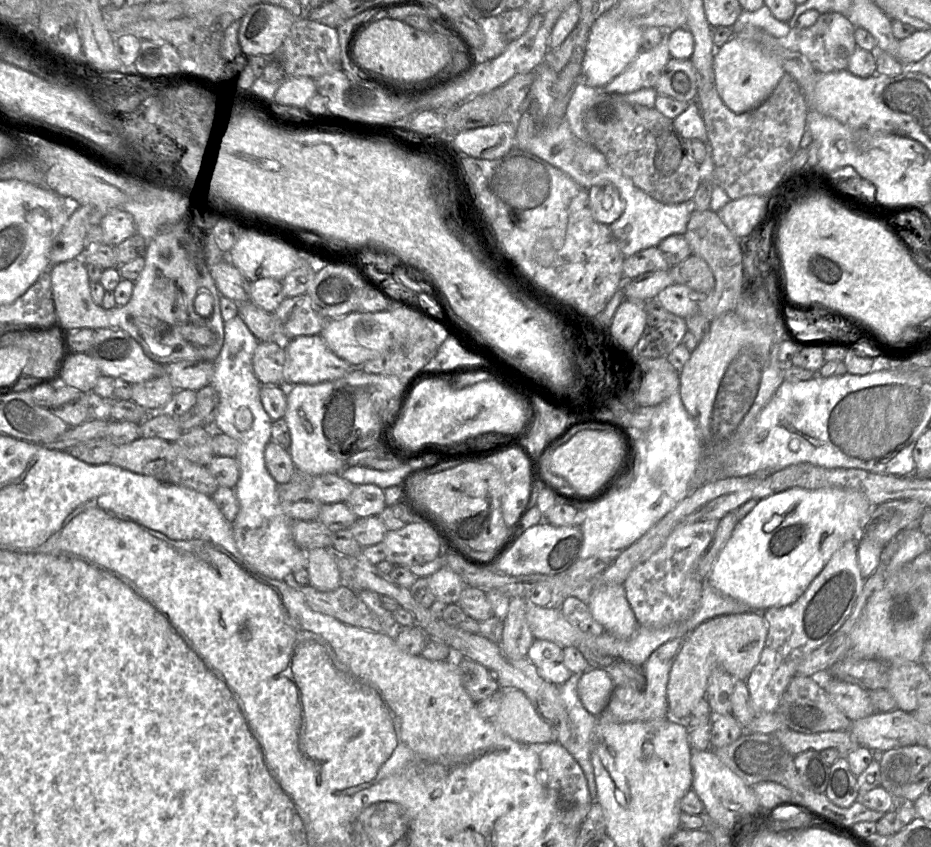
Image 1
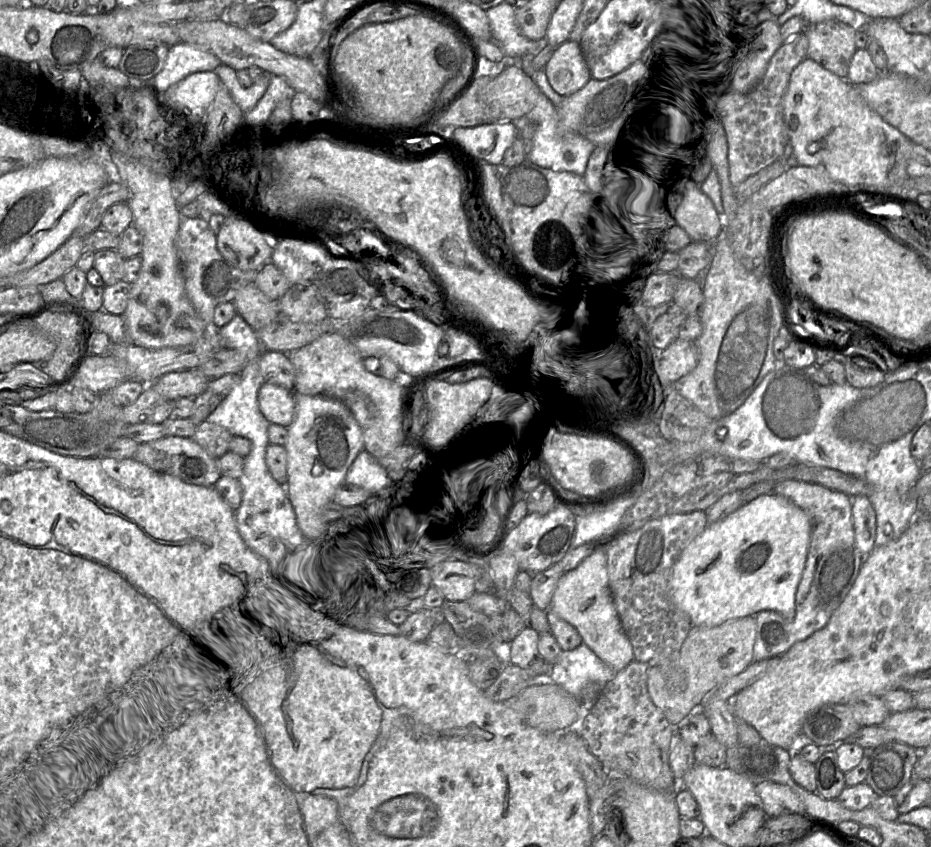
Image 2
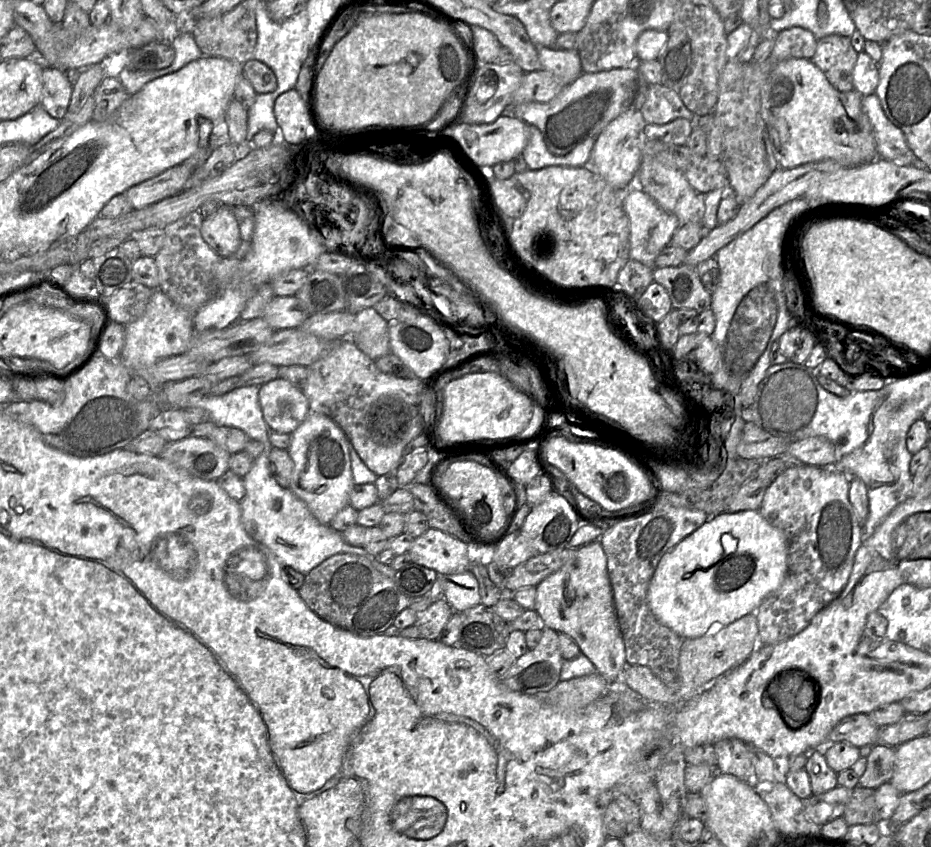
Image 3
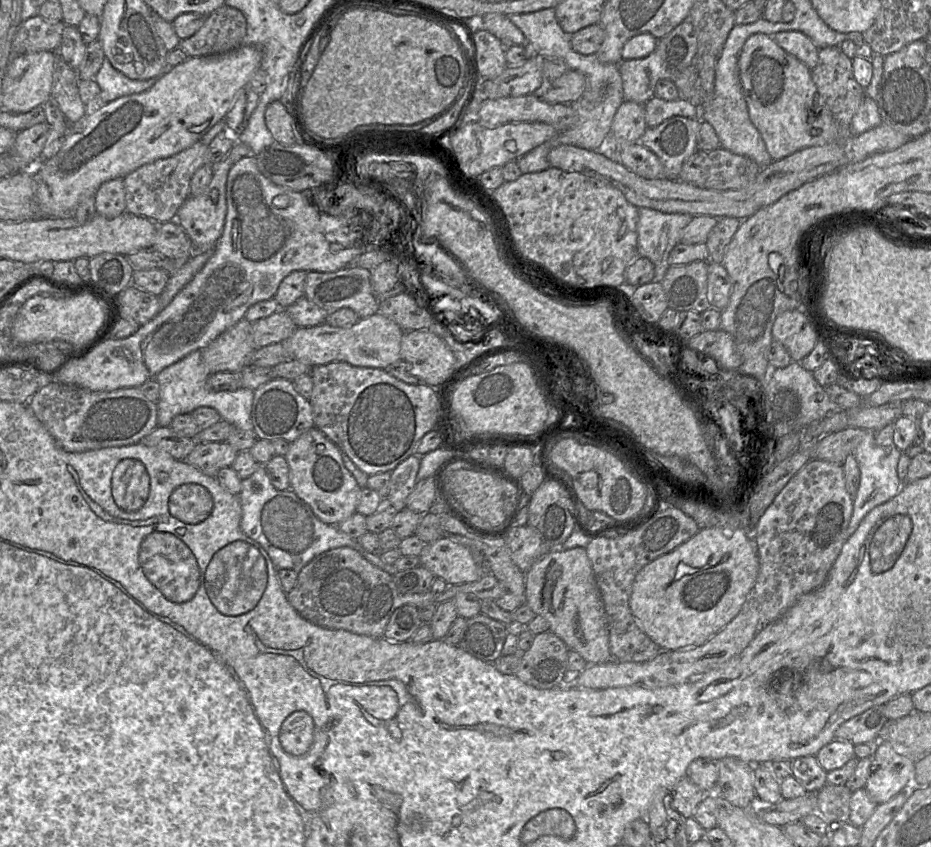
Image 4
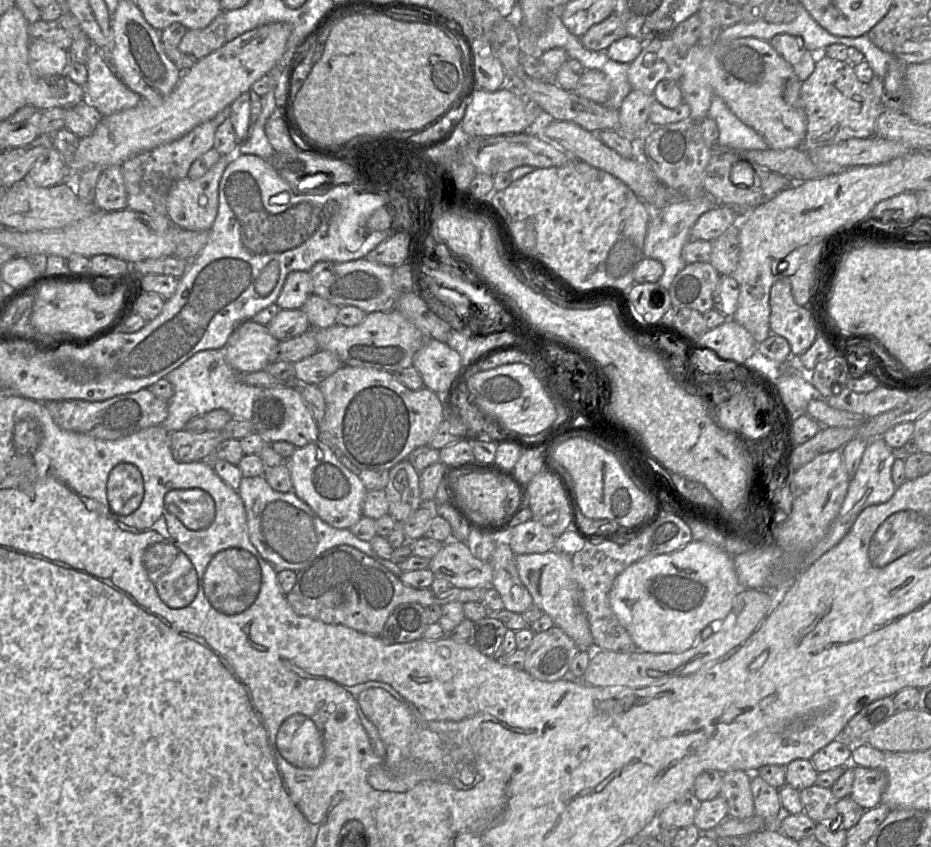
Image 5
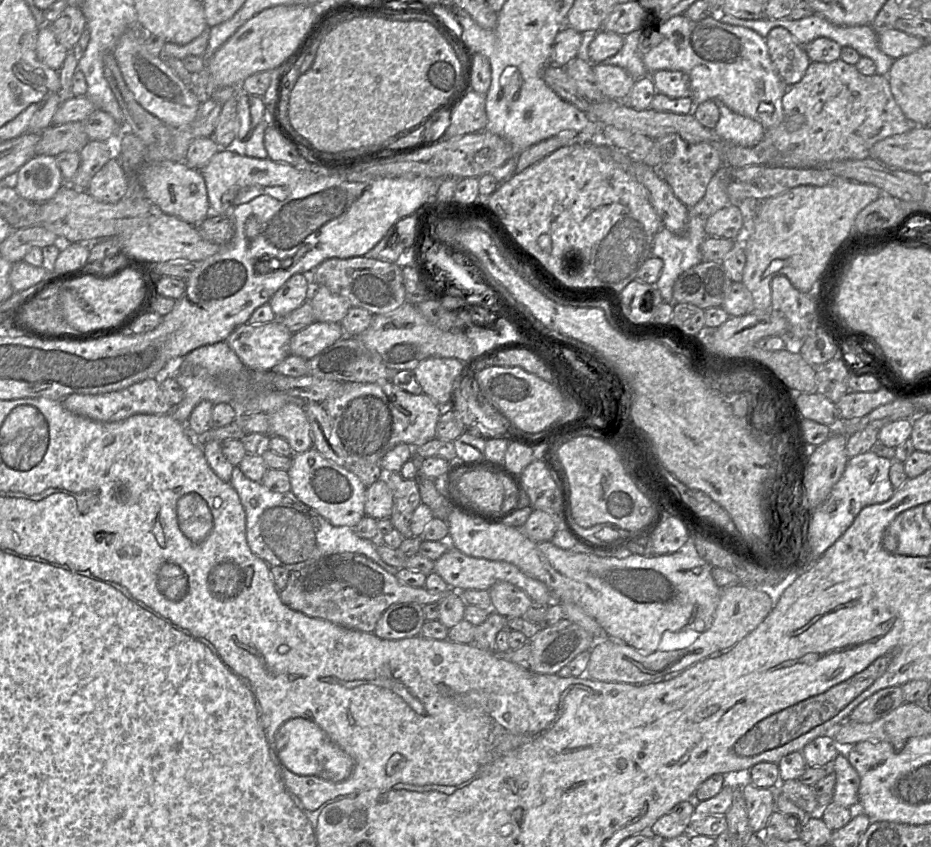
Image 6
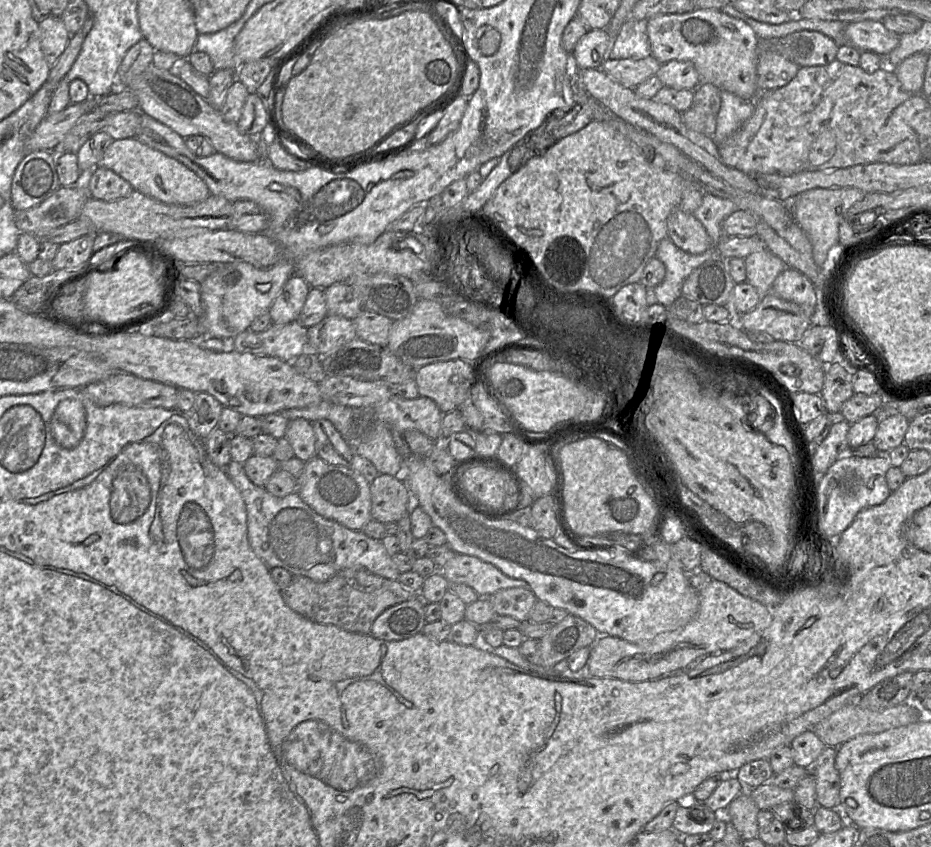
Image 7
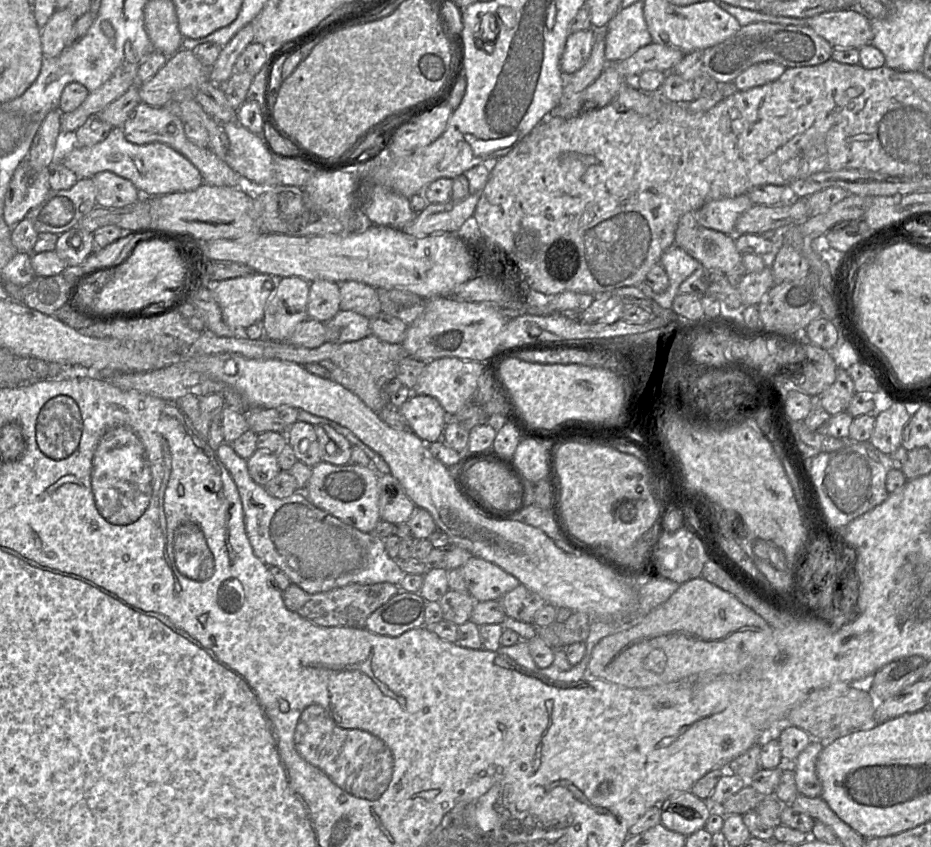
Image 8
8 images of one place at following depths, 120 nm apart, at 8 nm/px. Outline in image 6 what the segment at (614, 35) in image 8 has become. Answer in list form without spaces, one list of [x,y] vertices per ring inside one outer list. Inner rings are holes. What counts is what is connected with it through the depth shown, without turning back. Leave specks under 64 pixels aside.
[[[642,29],[634,30],[623,36],[622,48],[601,63],[619,66],[626,70],[635,80],[648,74],[639,52],[639,39]]]

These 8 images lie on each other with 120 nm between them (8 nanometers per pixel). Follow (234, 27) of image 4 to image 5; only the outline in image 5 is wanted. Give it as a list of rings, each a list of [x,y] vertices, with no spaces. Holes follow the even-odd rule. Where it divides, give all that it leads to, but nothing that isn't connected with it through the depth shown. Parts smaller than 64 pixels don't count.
[[[221,11],[205,28],[187,30],[177,47],[183,54],[201,59],[226,43],[226,20]]]

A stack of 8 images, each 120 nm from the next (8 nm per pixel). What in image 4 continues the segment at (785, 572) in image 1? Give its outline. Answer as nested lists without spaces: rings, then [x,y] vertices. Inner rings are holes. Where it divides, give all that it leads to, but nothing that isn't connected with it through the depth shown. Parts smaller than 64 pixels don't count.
[[[699,529],[689,540],[637,573],[629,606],[642,630],[662,650],[700,646],[737,616],[758,572],[757,544],[742,529]]]

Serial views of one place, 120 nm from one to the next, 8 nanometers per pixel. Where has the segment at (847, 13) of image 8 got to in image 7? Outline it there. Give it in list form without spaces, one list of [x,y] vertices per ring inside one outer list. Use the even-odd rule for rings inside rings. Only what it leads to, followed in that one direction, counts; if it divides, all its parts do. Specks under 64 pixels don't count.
[[[863,20],[849,22],[844,30],[847,44],[860,51],[872,51],[883,57],[897,47],[900,35],[888,30],[881,21]]]

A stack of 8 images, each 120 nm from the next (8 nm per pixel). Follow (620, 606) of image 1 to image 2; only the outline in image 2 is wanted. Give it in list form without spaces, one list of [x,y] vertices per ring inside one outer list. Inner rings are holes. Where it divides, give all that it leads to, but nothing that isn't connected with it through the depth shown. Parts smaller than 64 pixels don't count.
[[[596,550],[576,568],[565,573],[553,593],[549,610],[574,626],[586,644],[616,673],[634,661],[632,644],[626,635],[609,586],[607,555]]]

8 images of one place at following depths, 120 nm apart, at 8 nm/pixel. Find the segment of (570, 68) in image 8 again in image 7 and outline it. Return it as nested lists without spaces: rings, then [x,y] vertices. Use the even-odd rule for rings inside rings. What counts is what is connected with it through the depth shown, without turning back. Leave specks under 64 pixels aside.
[[[588,29],[577,42],[570,56],[578,69],[600,68],[611,51],[611,39],[606,29]]]

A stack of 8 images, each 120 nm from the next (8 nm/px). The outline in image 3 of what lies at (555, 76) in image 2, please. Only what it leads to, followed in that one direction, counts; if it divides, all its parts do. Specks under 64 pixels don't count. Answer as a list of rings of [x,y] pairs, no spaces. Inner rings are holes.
[[[537,47],[542,70],[553,73],[563,85],[574,82],[584,71],[577,49]]]

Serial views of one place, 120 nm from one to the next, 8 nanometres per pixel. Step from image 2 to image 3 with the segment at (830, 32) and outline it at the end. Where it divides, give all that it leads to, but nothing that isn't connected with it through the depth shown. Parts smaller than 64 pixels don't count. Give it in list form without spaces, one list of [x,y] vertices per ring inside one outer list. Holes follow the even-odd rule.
[[[832,34],[817,40],[811,61],[836,90],[848,92],[854,89],[853,70],[857,57],[851,38]]]

